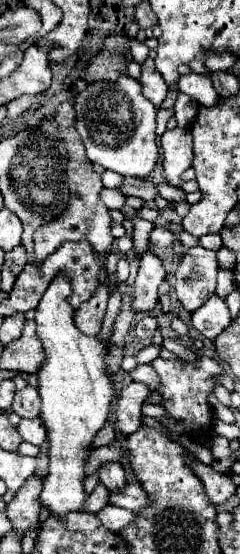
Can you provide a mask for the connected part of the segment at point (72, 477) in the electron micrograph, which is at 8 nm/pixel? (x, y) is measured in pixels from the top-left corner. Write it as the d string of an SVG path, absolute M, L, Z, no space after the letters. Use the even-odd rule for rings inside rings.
M58 275L46 289L40 305L36 307L38 335L46 351L46 361L38 371L38 393L42 399L40 419L48 431L48 475L42 489L42 505L54 515L64 515L70 511L80 511L88 495L84 493L84 465L88 459L88 445L96 433L104 427L112 399L116 395L114 381L106 375L104 359L110 345L98 337L88 337L80 333L74 325L74 309L68 305L66 297L72 287L64 275Z

